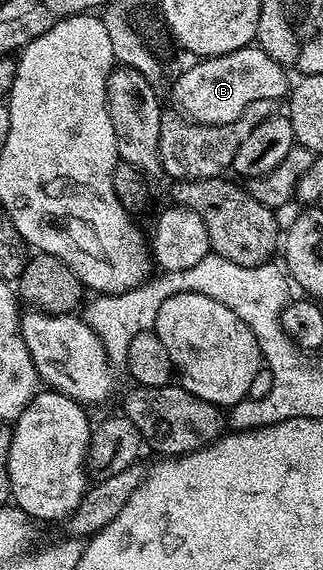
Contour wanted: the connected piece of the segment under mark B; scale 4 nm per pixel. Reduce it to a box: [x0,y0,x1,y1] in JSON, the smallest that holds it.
[173,44,291,125]

